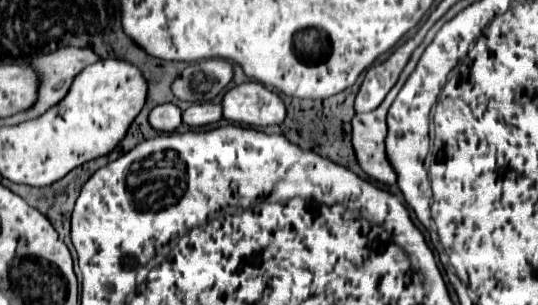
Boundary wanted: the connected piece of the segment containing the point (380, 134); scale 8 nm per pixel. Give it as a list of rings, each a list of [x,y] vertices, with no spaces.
[[[396,85],[390,91],[390,95],[382,101],[382,105],[376,111],[358,113],[352,119],[352,147],[356,153],[358,165],[368,177],[386,185],[392,185],[396,181],[396,175],[386,159],[384,137],[386,137],[386,113],[398,89],[400,85]]]

